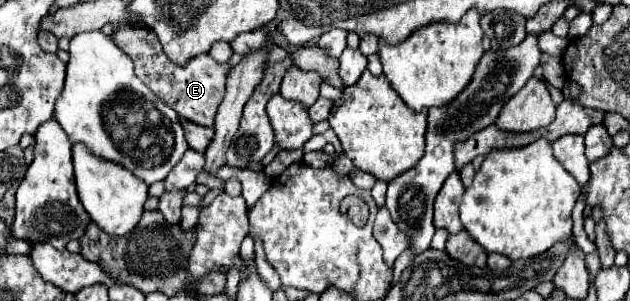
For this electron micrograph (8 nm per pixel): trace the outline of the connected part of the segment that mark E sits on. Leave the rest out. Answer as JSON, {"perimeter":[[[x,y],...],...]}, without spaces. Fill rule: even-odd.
{"perimeter":[[[124,23],[114,33],[114,41],[122,51],[126,51],[128,57],[132,57],[136,75],[150,91],[156,93],[158,99],[170,105],[180,117],[186,117],[204,127],[212,127],[216,109],[224,99],[226,75],[236,63],[242,61],[238,53],[234,53],[232,63],[226,63],[226,65],[216,63],[210,55],[198,55],[196,59],[192,59],[192,63],[188,63],[188,67],[172,67],[172,61],[166,59],[160,47],[160,41],[156,39],[156,33],[148,27],[136,27],[136,25]]]}

